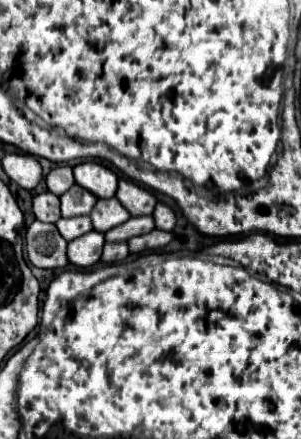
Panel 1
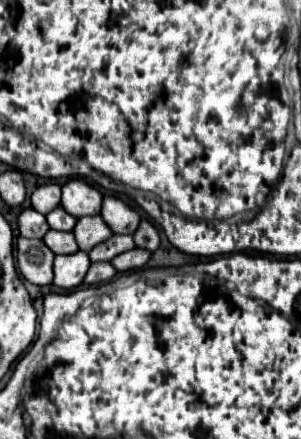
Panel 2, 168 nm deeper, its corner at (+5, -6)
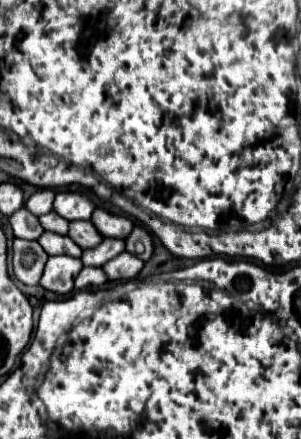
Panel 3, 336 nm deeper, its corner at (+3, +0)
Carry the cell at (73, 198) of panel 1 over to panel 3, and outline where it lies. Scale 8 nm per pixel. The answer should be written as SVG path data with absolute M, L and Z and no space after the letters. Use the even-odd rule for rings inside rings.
M46 213L44 217L38 217L40 219L40 225L44 227L44 231L52 231L52 233L58 233L58 235L66 235L68 233L68 221L60 219L60 215L56 213Z

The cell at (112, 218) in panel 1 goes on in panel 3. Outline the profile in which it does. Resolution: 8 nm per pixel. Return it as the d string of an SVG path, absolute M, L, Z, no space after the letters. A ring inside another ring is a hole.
M72 221L72 223L70 223L68 237L70 237L80 249L92 249L92 247L96 247L96 245L102 241L100 233L96 233L96 229L92 229L92 223L90 223L90 221Z

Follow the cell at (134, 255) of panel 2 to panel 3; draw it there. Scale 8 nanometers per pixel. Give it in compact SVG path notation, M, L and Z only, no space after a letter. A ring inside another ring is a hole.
M120 253L118 257L114 257L112 261L108 261L108 265L104 265L104 273L108 277L108 281L126 281L126 279L134 279L140 269L144 267L144 263L138 257L132 257L130 253Z

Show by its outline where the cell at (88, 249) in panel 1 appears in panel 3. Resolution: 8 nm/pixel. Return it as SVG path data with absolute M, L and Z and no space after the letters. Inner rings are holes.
M64 255L48 257L48 263L40 277L40 285L46 291L66 295L74 289L74 279L82 267L84 265L80 265L80 259L74 257L64 257Z

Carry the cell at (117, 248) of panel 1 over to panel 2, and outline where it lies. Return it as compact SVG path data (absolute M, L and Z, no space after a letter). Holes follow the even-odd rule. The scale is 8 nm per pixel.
M108 261L92 263L92 265L90 265L90 269L88 269L88 275L86 275L84 283L88 283L88 285L106 283L106 281L114 279L114 275L116 275L116 273L118 273L118 271L116 271L116 269L114 269L114 265L112 265L112 263L108 263Z

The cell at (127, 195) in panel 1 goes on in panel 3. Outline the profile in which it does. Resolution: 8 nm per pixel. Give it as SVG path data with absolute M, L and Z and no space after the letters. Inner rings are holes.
M96 209L92 213L92 225L96 227L96 231L102 235L102 237L108 237L108 239L126 239L134 227L132 219L130 217L124 217L124 215L112 215L104 209Z

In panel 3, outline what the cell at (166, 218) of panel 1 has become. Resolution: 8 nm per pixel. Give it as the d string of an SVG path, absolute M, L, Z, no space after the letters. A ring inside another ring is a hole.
M136 225L134 231L126 239L126 251L140 257L142 261L148 261L150 255L152 255L152 237L150 237L150 233L144 227Z

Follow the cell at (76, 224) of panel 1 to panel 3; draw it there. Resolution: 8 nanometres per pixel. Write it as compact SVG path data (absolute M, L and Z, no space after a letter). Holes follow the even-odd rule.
M42 233L38 243L42 245L42 249L48 253L48 255L70 255L70 257L80 257L82 255L82 249L68 237L60 237L58 233Z

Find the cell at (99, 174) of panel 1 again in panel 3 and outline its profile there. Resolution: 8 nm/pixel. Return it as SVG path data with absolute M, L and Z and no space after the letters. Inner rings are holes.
M56 193L56 199L54 199L54 211L64 217L66 221L86 221L90 219L92 211L94 211L94 205L92 201L82 195L82 193Z

